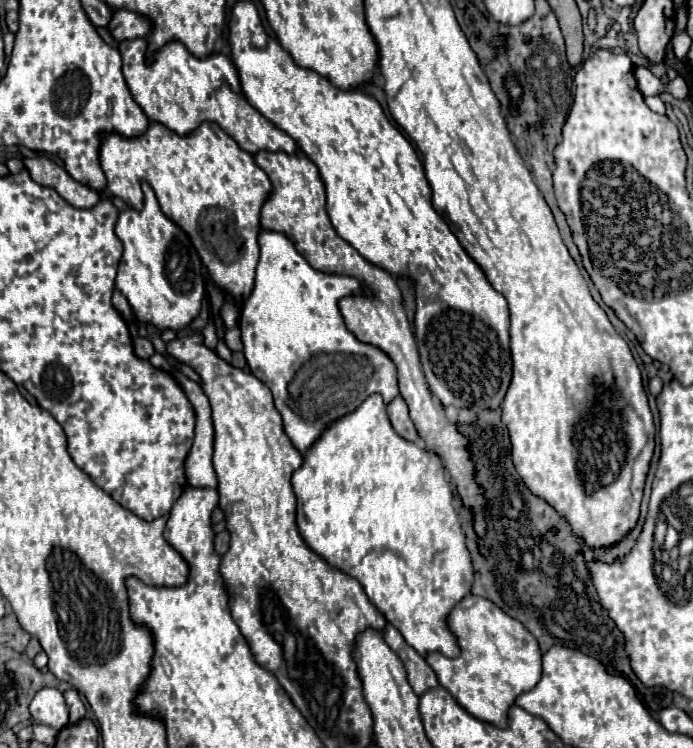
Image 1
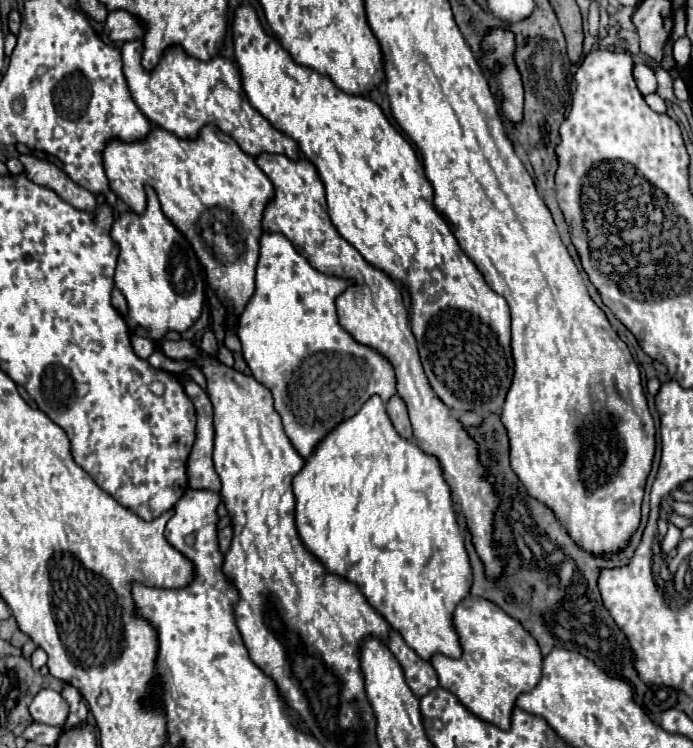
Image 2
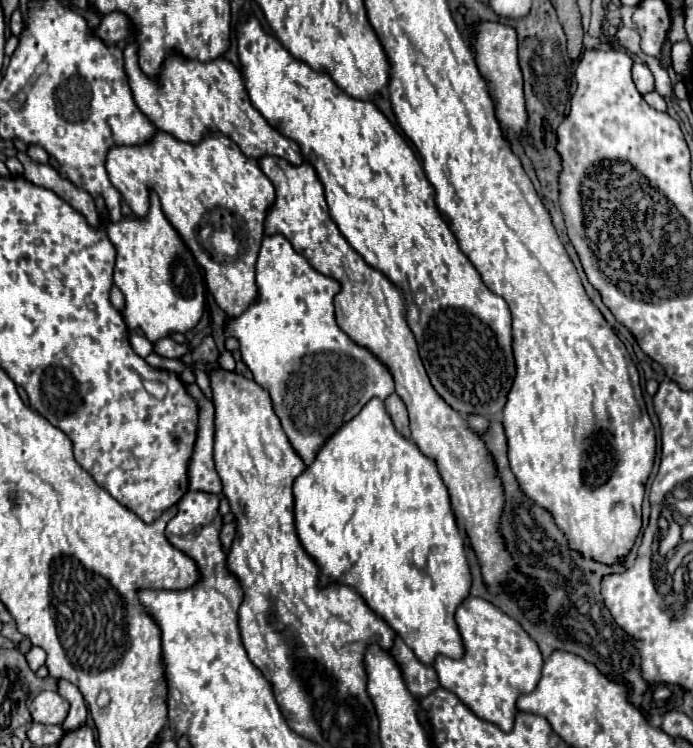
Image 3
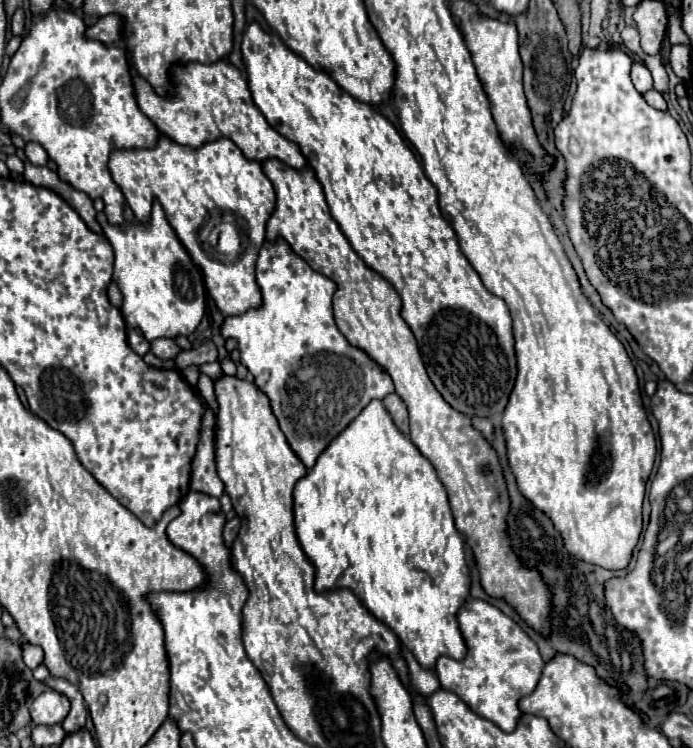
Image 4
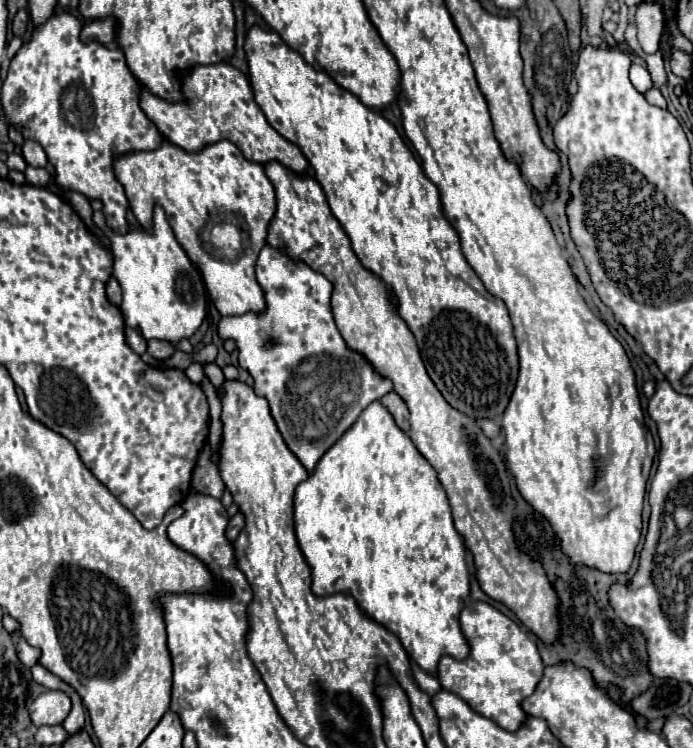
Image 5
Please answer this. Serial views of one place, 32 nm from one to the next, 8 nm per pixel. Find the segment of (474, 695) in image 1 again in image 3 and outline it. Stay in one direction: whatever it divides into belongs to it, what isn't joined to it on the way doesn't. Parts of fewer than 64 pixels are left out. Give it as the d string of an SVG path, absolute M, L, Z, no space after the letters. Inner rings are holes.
M468 596L458 606L454 620L462 636L464 656L460 660L446 656L434 658L432 666L438 674L440 686L450 688L450 692L454 692L478 718L496 724L504 732L510 732L514 726L518 696L532 692L542 674L544 658L538 644L516 620L484 598Z

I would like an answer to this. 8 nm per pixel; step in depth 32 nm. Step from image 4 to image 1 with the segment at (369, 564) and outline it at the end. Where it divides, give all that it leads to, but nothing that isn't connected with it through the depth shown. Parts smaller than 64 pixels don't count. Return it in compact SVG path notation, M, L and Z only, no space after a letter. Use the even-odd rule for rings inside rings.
M380 394L368 396L354 412L324 428L304 452L302 466L292 472L292 486L298 498L298 530L306 544L324 560L354 576L364 586L370 602L402 632L404 640L420 656L426 656L430 650L458 656L458 644L442 628L442 616L470 592L474 572L466 536L452 504L452 484L436 452L424 450L394 432Z

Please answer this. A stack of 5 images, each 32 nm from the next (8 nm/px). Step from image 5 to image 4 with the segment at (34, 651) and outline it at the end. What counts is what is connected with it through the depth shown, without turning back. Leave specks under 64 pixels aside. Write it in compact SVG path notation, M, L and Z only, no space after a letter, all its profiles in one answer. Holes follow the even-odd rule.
M26 644L24 650L22 650L22 656L24 656L24 660L26 660L26 666L28 666L30 670L36 670L36 668L42 664L42 660L44 660L44 650L42 650L40 646L30 646L30 644Z

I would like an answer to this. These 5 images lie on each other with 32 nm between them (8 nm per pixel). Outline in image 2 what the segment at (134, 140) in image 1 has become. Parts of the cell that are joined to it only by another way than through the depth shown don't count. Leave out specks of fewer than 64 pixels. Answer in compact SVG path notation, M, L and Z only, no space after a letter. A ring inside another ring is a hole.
M206 124L192 140L182 140L168 130L154 126L142 140L112 140L104 146L102 160L106 176L110 176L110 190L118 198L122 198L134 212L142 212L142 208L146 208L144 184L150 184L156 190L166 218L174 220L174 224L182 228L182 234L190 240L194 252L198 252L198 260L206 268L212 290L218 294L224 306L228 306L234 314L240 314L250 296L254 294L254 270L260 250L258 240L262 236L262 212L268 200L272 200L274 196L274 186L268 176L258 168L256 160L250 154L242 152L240 146L214 124ZM218 236L228 238L226 250L216 246Z

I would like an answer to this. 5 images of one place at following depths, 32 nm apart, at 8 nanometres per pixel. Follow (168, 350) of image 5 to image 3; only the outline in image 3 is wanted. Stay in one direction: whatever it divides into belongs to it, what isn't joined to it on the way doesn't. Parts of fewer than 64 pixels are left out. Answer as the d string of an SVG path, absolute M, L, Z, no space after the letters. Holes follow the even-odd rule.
M162 338L154 344L154 352L164 356L164 358L182 358L184 354L190 352L190 346L188 344L178 344L170 338Z

